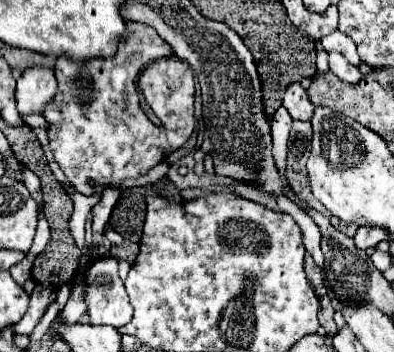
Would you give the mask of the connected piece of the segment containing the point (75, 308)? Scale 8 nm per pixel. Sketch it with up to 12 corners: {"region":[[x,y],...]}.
{"region":[[84,288],[72,290],[66,302],[66,322],[78,322],[86,314]]}

